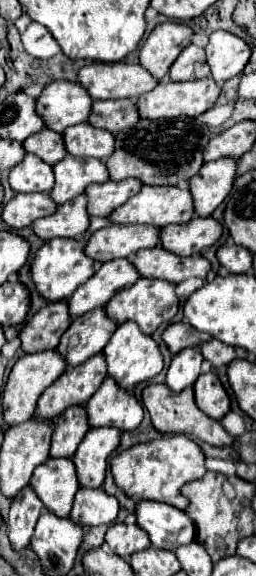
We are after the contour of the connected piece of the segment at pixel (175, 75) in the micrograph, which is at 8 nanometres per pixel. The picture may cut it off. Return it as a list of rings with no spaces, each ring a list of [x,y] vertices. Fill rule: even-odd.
[[[193,44],[183,48],[183,52],[177,56],[177,60],[171,64],[171,70],[169,70],[169,78],[175,82],[207,78],[209,74],[211,72],[205,62],[205,50]]]

